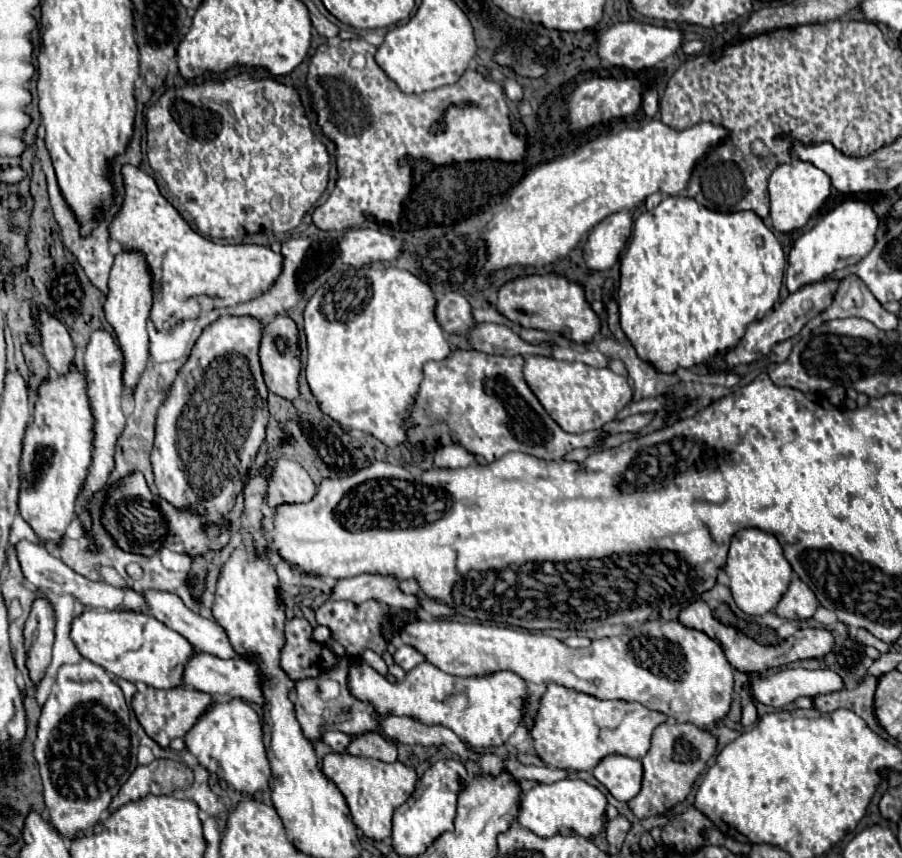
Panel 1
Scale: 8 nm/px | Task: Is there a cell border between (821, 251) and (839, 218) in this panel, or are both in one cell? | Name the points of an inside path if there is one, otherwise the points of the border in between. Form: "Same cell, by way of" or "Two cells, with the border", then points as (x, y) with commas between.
Same cell, by way of (835, 238)

